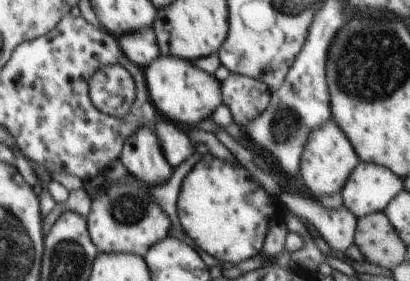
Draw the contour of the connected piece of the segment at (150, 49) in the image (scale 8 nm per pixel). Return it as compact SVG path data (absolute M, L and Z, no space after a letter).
M153 27L139 30L139 34L120 35L116 39L121 51L143 70L161 54Z

